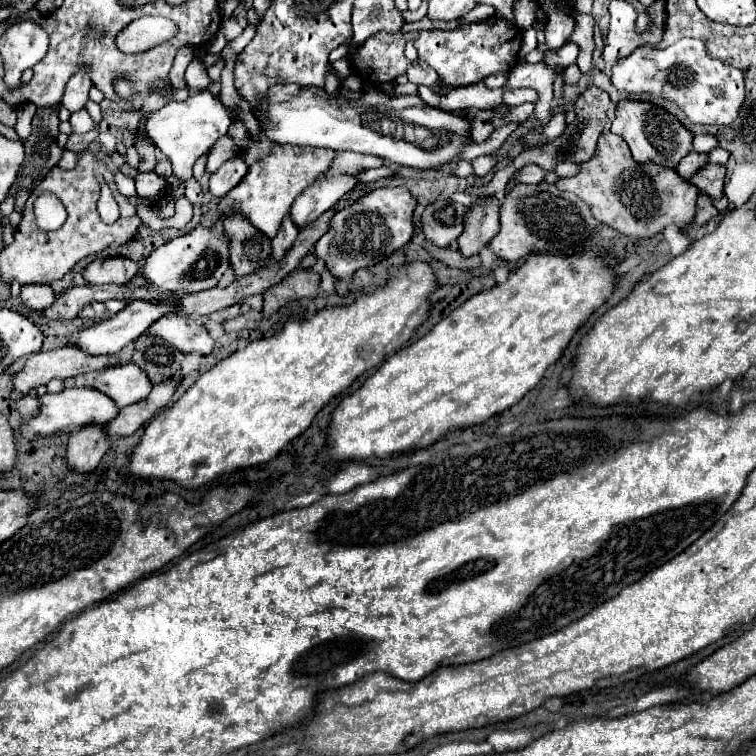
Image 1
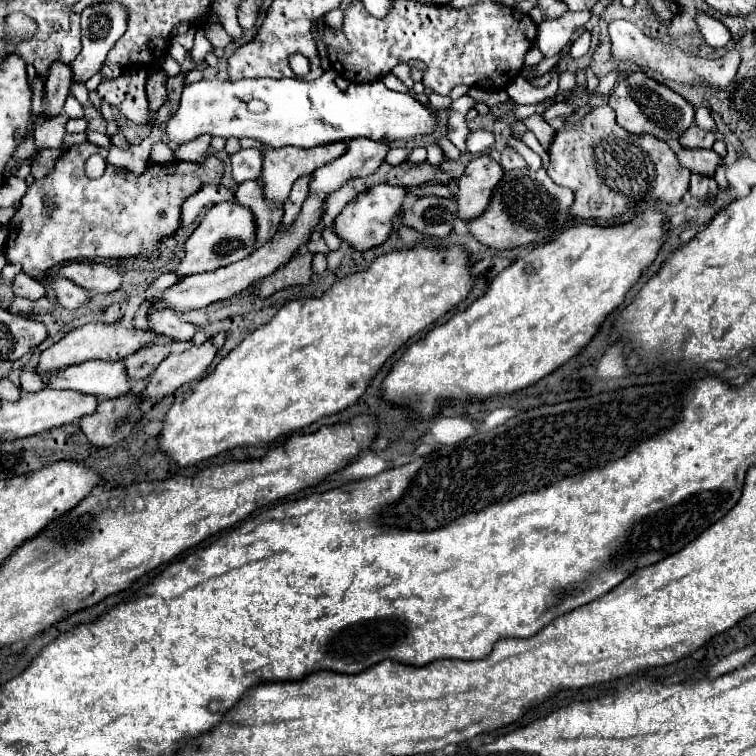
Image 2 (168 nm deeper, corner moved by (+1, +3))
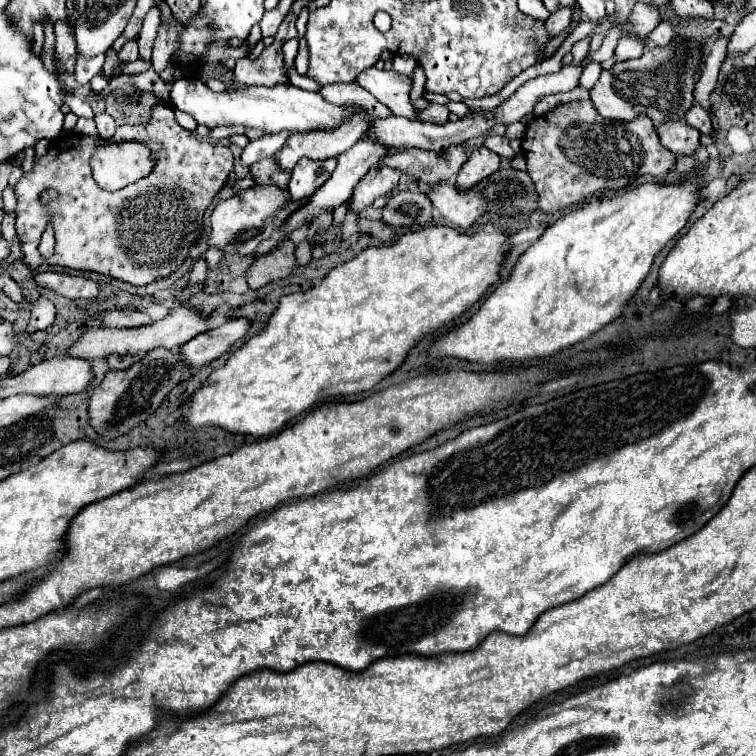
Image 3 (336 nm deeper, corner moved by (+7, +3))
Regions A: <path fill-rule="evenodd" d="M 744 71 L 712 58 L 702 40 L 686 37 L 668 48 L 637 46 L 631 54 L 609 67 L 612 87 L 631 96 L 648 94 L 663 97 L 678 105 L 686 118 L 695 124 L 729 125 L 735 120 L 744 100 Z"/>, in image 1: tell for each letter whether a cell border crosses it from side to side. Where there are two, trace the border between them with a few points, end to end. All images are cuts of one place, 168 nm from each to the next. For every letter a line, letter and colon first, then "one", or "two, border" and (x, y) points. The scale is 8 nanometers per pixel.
A: one

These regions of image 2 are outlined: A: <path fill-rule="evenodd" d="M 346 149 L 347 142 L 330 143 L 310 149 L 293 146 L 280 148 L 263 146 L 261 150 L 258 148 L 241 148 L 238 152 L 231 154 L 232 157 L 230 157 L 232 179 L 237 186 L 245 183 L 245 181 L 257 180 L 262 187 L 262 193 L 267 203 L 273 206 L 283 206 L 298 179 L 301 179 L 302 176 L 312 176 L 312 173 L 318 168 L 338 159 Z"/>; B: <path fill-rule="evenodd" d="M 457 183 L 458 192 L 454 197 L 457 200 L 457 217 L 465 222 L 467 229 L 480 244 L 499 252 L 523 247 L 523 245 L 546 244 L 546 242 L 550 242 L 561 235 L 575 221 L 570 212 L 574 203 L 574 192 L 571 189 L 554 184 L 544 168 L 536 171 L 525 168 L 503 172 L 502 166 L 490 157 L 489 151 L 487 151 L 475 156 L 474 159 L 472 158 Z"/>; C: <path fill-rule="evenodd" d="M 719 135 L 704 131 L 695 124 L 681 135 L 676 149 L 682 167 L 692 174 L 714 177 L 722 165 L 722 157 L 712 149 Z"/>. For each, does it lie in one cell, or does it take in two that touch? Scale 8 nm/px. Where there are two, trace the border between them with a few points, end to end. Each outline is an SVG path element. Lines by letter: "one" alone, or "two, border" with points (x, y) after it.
A: two, border (261, 150), (261, 168), (258, 180)
B: two, border (503, 172), (492, 191), (484, 212), (479, 217), (465, 222)
C: two, border (678, 147), (703, 147), (711, 149)

